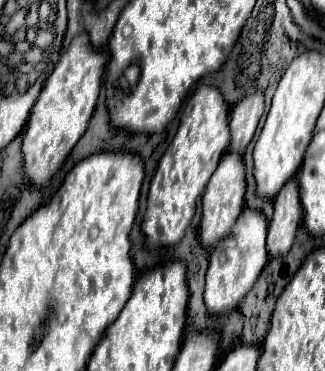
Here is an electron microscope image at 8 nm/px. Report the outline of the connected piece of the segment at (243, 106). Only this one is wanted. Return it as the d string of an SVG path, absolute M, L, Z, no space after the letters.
M257 91L253 95L247 95L243 101L239 101L231 109L231 141L229 141L229 151L243 155L247 145L251 143L255 129L259 125L259 119L265 111L265 101L263 101L263 91Z

